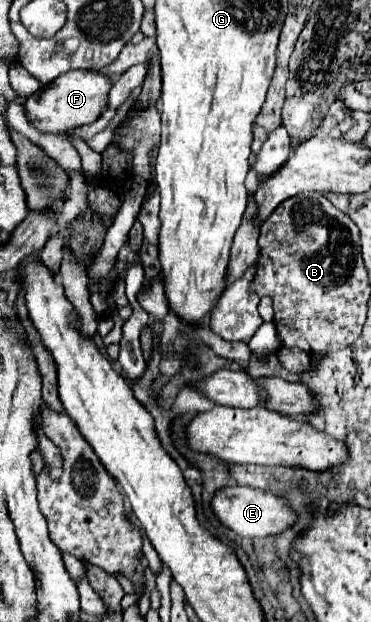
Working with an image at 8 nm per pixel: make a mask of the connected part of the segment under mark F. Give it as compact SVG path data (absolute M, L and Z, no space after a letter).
M66 72L44 90L28 96L26 114L34 128L42 132L70 132L72 128L92 124L92 120L100 118L104 112L104 104L108 104L108 92L112 88L112 80L104 78L100 72Z

